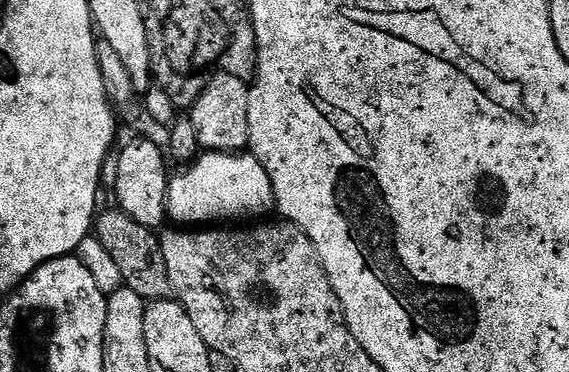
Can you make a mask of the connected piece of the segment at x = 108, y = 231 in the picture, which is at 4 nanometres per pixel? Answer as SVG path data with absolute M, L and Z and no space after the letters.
M119 208L112 209L105 212L103 210L96 217L95 236L118 265L124 287L133 290L147 302L170 299L173 285L167 275L166 261L163 260L158 235L145 225L136 223Z

